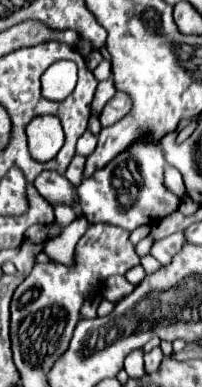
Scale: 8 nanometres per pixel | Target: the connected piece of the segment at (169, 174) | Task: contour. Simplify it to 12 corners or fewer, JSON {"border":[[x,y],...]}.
{"border":[[166,167],[164,183],[174,195],[184,195],[182,175]]}

